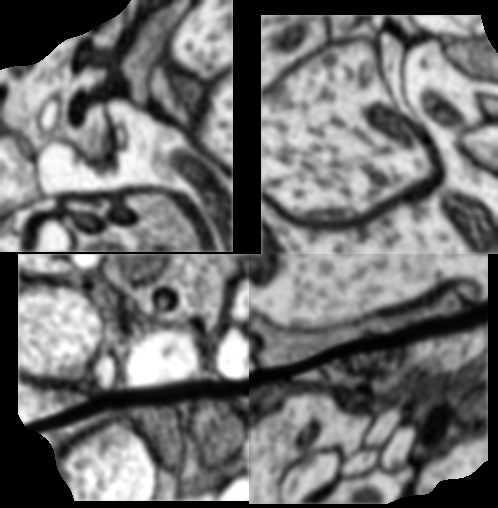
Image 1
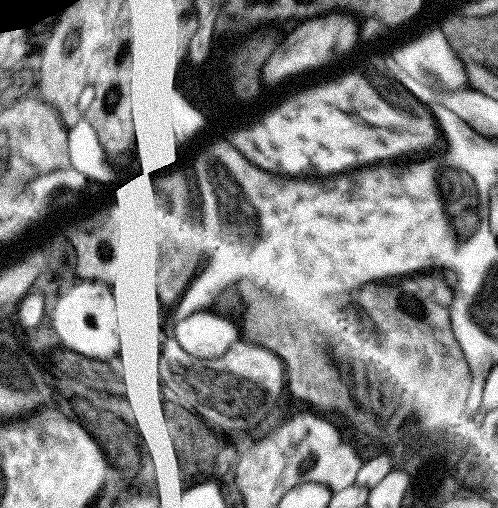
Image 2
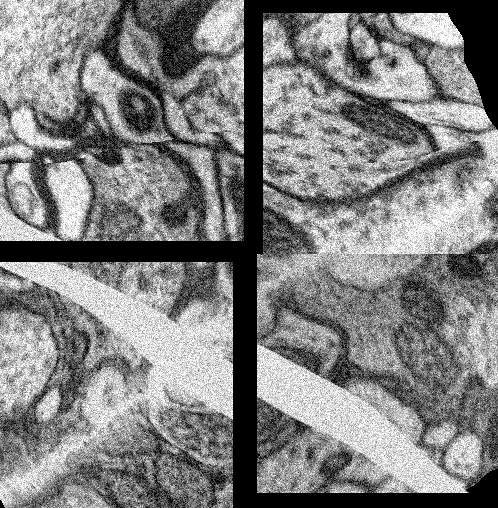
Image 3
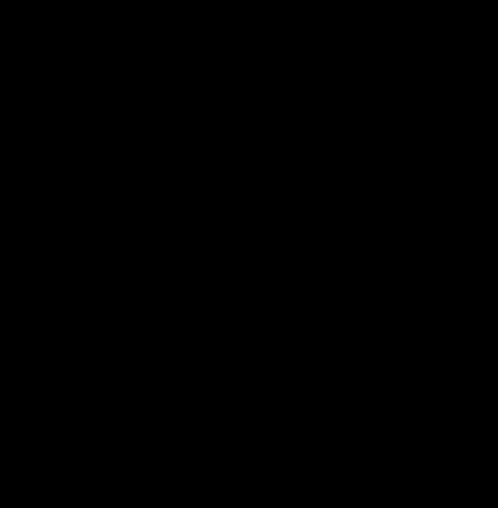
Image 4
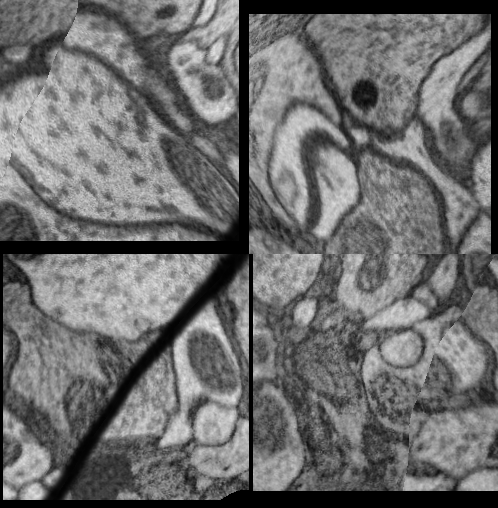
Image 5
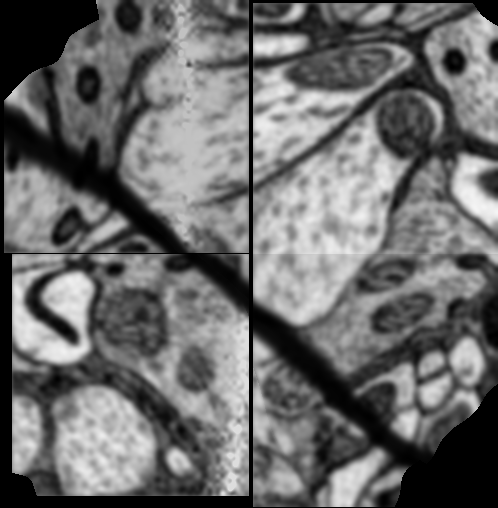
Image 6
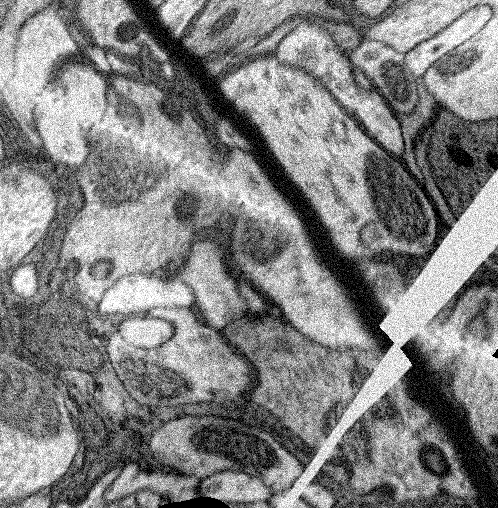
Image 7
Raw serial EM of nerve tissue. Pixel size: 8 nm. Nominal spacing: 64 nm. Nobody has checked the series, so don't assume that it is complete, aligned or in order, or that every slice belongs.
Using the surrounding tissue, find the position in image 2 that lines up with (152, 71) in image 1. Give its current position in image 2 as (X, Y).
(222, 89)

